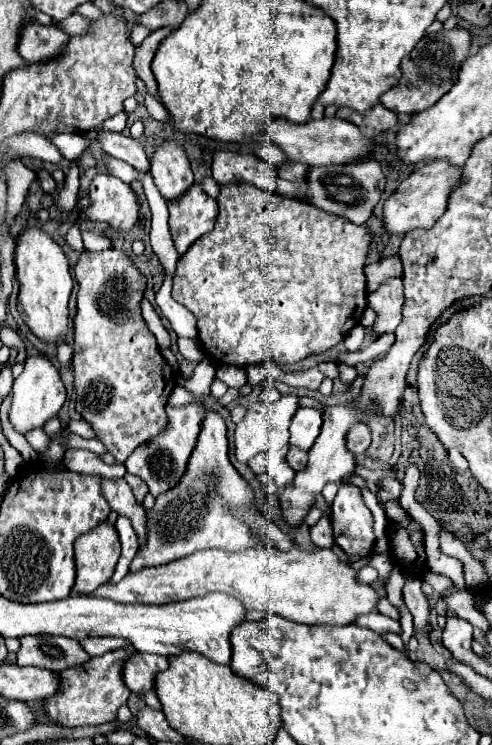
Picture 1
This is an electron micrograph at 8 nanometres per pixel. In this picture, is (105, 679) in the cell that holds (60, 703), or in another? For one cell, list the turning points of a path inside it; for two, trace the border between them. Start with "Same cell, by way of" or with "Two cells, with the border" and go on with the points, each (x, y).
Same cell, by way of (88, 705)

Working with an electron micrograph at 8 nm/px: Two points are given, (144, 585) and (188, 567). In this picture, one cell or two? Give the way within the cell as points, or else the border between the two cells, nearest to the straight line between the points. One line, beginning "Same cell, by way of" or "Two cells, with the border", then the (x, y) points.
Same cell, by way of (170, 577)

